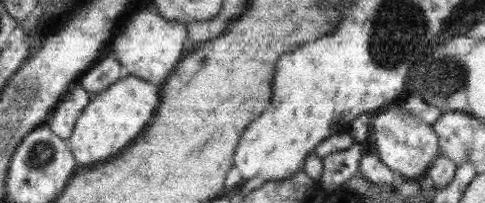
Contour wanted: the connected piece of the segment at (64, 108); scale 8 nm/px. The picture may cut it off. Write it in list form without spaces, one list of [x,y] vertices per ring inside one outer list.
[[[80,81],[74,83],[72,87],[64,95],[64,101],[58,102],[48,119],[50,121],[48,125],[54,134],[66,139],[71,136],[78,116],[92,98],[90,92],[80,84]]]

